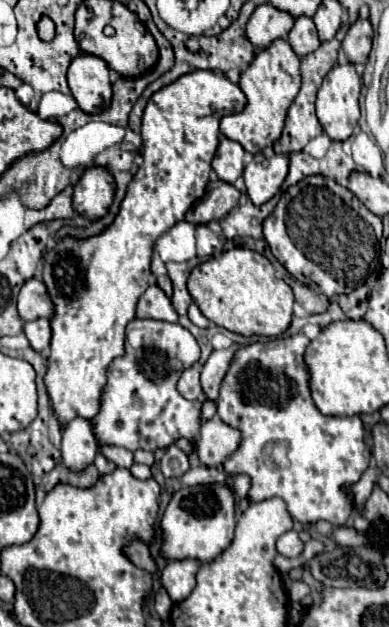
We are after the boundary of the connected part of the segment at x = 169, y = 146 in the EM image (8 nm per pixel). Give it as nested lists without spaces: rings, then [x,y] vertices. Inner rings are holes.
[[[192,71],[176,79],[174,83],[156,91],[142,117],[142,157],[144,163],[136,171],[134,179],[128,185],[126,197],[120,203],[120,211],[114,221],[98,235],[92,237],[64,237],[48,251],[42,263],[42,281],[48,289],[54,313],[50,319],[52,341],[48,357],[48,373],[44,377],[50,401],[58,415],[60,423],[72,421],[74,417],[92,419],[100,407],[102,387],[106,383],[106,367],[112,359],[124,353],[124,329],[128,321],[134,319],[136,303],[140,295],[150,285],[150,261],[152,249],[160,233],[182,221],[186,211],[204,195],[210,173],[212,159],[218,147],[220,119],[230,113],[242,111],[246,105],[246,95],[242,89],[232,83],[226,75],[214,71]]]

